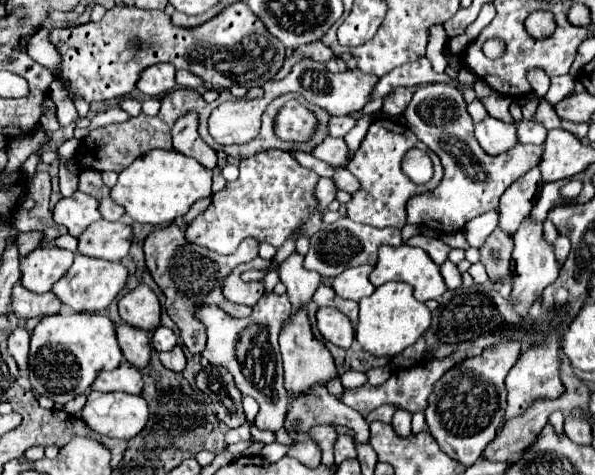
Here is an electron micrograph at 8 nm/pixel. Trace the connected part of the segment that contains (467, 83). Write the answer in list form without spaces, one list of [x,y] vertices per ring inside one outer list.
[[[462,68],[459,71],[458,80],[459,84],[463,86],[463,98],[465,98],[465,102],[467,102],[467,104],[469,104],[469,102],[473,102],[473,100],[481,100],[481,98],[473,92],[472,88],[472,84],[475,83],[477,79],[477,76],[467,68]]]

